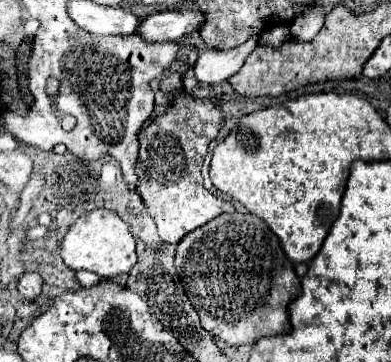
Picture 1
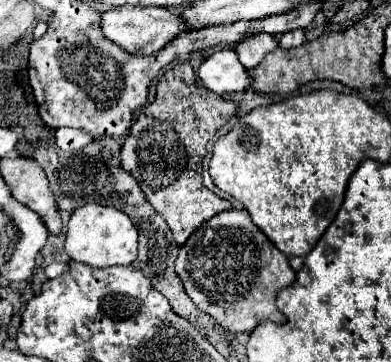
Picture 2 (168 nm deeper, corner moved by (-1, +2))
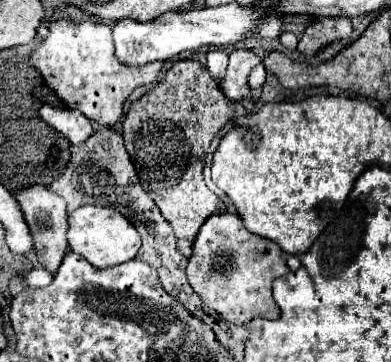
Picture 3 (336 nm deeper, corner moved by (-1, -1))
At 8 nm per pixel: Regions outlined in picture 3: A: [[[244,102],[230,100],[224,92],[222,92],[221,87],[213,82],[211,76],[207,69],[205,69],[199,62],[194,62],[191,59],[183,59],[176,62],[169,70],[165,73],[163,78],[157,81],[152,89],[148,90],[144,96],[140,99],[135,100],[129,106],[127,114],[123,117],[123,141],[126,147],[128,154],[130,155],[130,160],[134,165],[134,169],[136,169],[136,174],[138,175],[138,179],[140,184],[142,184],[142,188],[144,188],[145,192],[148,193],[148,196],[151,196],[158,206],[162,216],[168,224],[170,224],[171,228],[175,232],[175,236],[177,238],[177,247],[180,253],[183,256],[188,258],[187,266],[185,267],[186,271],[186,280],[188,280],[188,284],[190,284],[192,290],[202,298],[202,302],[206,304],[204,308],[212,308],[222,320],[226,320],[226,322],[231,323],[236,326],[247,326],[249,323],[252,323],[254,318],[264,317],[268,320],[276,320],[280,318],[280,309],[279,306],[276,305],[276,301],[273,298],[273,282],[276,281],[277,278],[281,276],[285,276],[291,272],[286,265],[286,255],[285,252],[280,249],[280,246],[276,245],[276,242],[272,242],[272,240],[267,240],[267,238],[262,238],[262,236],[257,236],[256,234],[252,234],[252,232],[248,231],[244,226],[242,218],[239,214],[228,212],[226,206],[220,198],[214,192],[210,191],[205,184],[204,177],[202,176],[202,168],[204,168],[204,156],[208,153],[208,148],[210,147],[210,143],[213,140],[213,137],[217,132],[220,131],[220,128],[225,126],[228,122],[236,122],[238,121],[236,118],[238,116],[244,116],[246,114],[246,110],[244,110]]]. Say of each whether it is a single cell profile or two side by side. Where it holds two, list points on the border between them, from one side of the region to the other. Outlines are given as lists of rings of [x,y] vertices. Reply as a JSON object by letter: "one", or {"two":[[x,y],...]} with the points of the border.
{"A":{"two":[[226,211],[212,213],[203,222],[192,242],[188,258]]}}

